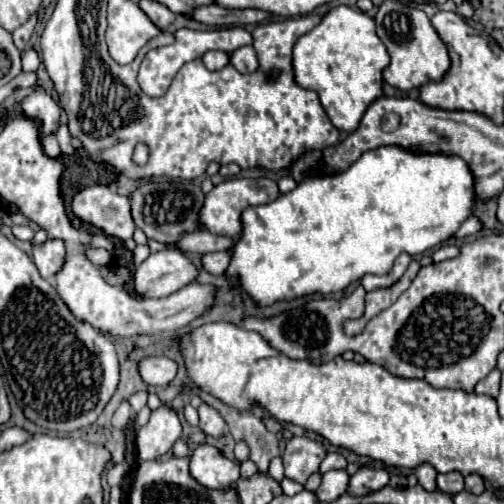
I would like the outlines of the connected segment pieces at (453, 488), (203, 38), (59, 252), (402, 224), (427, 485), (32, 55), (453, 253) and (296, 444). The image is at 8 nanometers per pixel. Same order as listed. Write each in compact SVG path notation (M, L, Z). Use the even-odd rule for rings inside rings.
M460 472L438 474L438 488L446 494L458 494L464 490L464 476Z
M232 26L232 28L220 28L220 30L188 30L188 28L182 28L176 32L176 42L170 44L170 46L162 46L162 48L156 48L156 50L150 50L142 64L140 64L140 70L138 70L138 84L142 88L144 94L148 96L162 96L176 72L190 60L194 58L202 58L208 50L224 50L224 52L234 52L236 48L240 46L250 46L252 44L252 34L246 30L246 28L240 28L240 26Z
M46 240L42 246L32 246L34 252L34 264L40 270L40 276L46 280L52 280L56 270L60 270L64 262L64 242L60 240Z
M380 146L376 150L364 152L346 172L342 174L334 174L334 176L316 176L316 178L306 178L302 180L292 192L278 196L274 202L270 204L262 204L262 206L248 206L240 220L242 220L242 234L238 238L238 242L234 242L234 246L230 248L230 266L226 270L226 280L230 284L230 288L238 286L242 292L246 292L258 306L270 306L274 302L280 300L296 300L308 294L334 294L344 290L346 286L350 286L352 282L360 280L364 274L388 274L388 270L392 268L394 260L402 254L408 252L410 256L422 254L428 248L442 244L444 240L448 240L458 226L470 216L474 206L474 178L472 172L468 170L468 164L462 158L456 156L444 156L444 154L414 154L408 152L400 146Z
M420 464L420 466L416 468L416 476L418 476L420 486L424 486L424 490L428 490L428 492L436 490L436 470L434 470L432 466Z
M34 48L26 50L26 52L22 54L22 70L24 70L24 72L32 72L32 70L38 70L38 66L40 66L38 52L36 52Z
M446 244L446 246L440 246L440 248L432 254L432 260L434 260L434 262L442 262L442 260L448 260L448 258L456 258L458 254L460 254L460 246Z
M294 436L282 454L284 460L284 474L286 478L306 484L306 480L318 472L320 462L324 460L326 450L322 442L312 440L308 436Z

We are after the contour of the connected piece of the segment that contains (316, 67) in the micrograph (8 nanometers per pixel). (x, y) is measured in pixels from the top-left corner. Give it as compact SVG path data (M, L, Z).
M334 6L326 12L320 24L296 40L292 52L296 84L320 96L330 122L342 132L356 130L366 108L382 96L382 70L388 62L390 58L386 46L376 36L374 20L350 6Z

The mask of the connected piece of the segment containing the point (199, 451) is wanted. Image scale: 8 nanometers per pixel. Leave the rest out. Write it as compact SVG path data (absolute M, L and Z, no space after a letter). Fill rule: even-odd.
M200 444L190 458L190 474L206 488L228 488L238 482L238 464L226 458L216 446Z

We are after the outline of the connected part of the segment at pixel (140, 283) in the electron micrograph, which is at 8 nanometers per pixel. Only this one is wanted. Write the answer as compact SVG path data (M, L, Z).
M166 248L150 254L132 272L134 292L142 298L162 298L168 296L196 278L194 264L178 250Z

